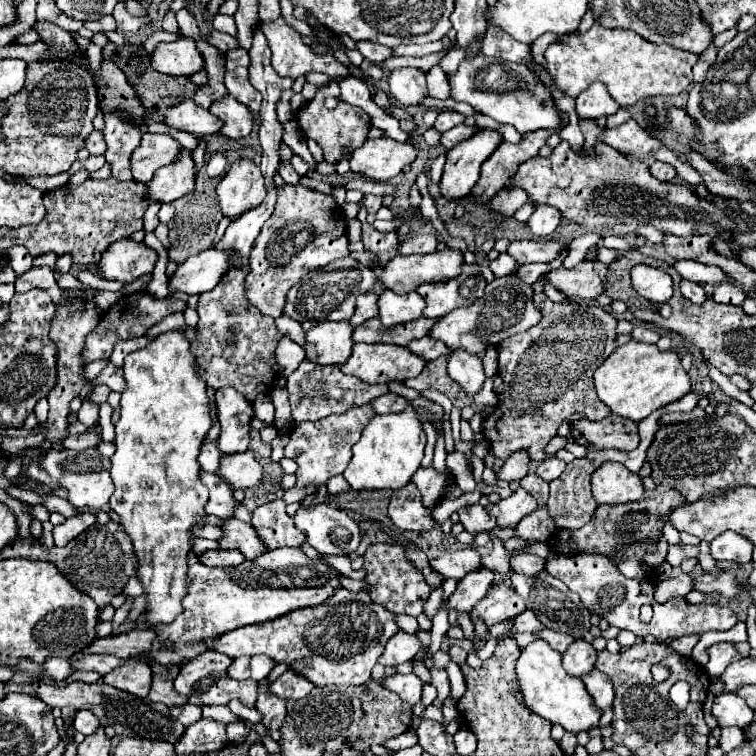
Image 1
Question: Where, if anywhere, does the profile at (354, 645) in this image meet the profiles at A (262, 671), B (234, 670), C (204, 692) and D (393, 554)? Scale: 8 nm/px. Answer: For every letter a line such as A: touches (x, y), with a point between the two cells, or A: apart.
A: touches (265, 655)
B: touches (241, 655)
C: touches (222, 653)
D: touches (379, 603)

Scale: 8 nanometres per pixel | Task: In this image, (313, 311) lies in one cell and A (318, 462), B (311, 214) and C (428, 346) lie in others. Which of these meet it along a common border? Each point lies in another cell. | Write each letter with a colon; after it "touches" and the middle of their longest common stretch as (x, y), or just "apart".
A: apart
B: touches (307, 275)
C: apart

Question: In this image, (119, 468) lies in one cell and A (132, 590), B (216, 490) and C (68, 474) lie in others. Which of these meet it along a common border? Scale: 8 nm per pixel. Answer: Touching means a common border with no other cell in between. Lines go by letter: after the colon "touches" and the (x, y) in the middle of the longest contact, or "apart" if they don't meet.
A: touches (140, 581)
B: touches (208, 491)
C: touches (111, 480)

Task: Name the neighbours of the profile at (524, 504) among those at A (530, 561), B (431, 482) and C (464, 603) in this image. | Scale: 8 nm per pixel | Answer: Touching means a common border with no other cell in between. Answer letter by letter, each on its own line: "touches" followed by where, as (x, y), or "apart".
A: apart
B: apart
C: apart

